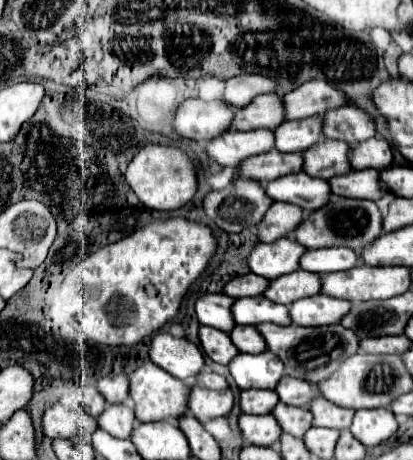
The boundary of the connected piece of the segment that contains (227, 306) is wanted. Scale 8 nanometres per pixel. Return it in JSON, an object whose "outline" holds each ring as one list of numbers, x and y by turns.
{"outline":[[205,294,195,302,195,314,201,324,229,332,235,322,231,316,233,298,225,294]]}

